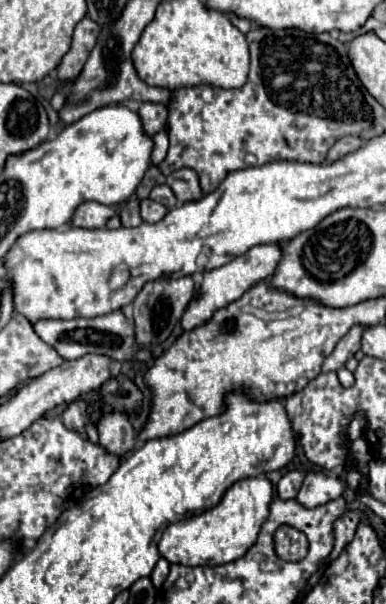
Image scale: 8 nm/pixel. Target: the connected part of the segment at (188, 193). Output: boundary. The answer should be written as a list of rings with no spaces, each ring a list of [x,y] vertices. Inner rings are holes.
[[[178,169],[166,177],[166,185],[174,191],[176,199],[180,203],[188,203],[194,199],[202,197],[200,185],[198,185],[198,175],[192,169]]]

